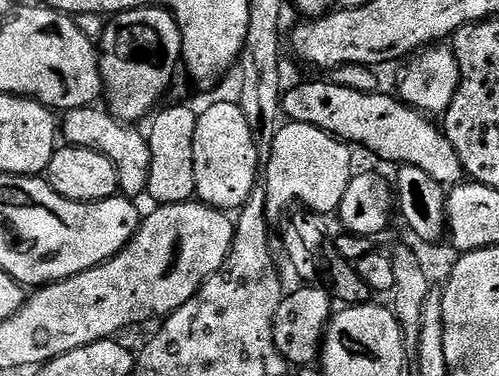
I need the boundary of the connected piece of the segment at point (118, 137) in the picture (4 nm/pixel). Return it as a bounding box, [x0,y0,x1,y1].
[62,107,150,198]

